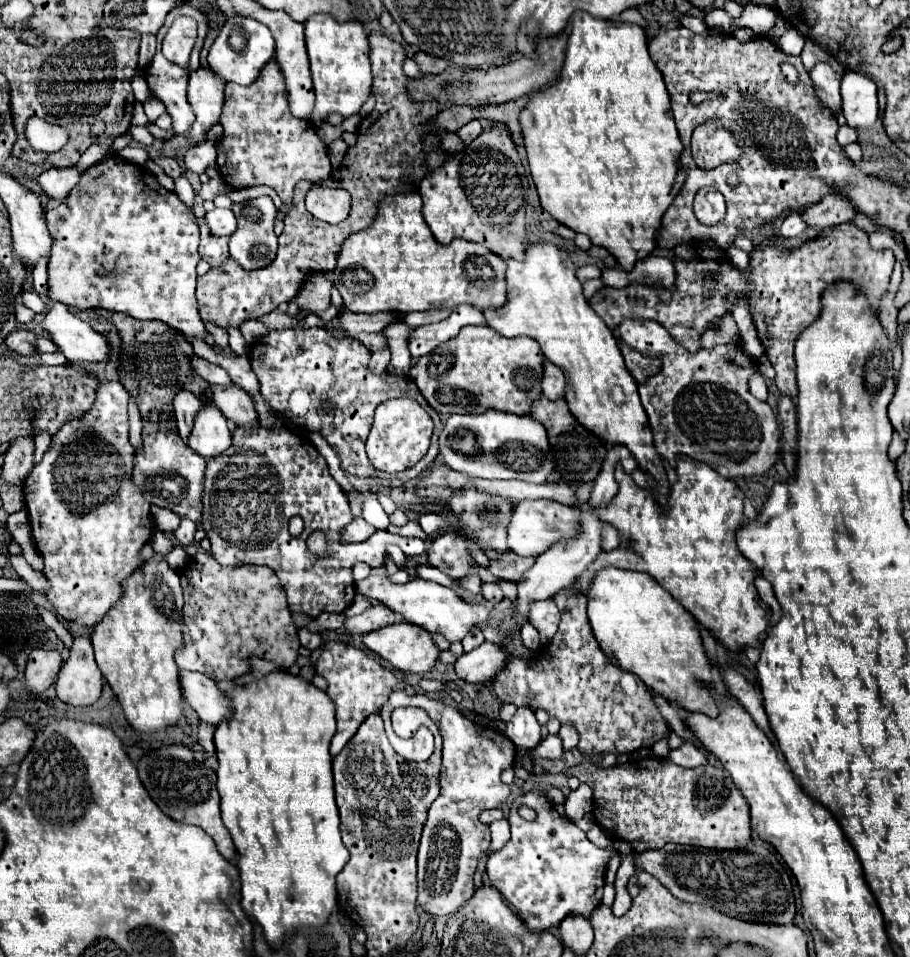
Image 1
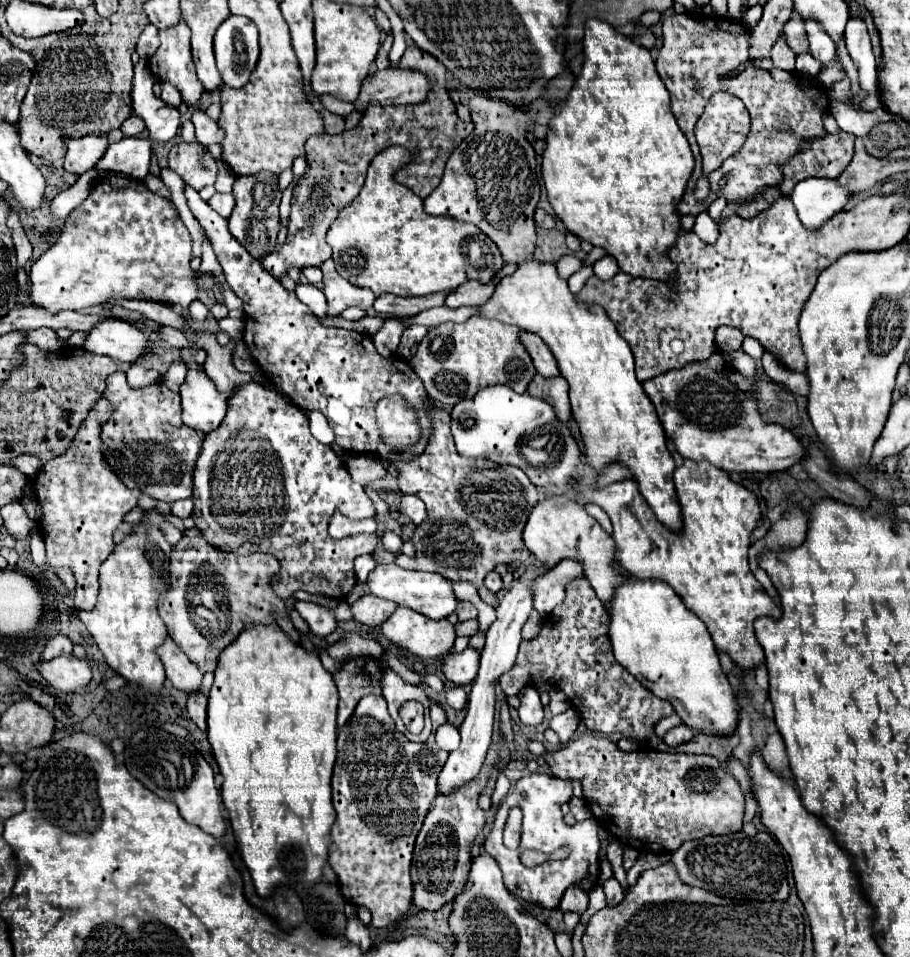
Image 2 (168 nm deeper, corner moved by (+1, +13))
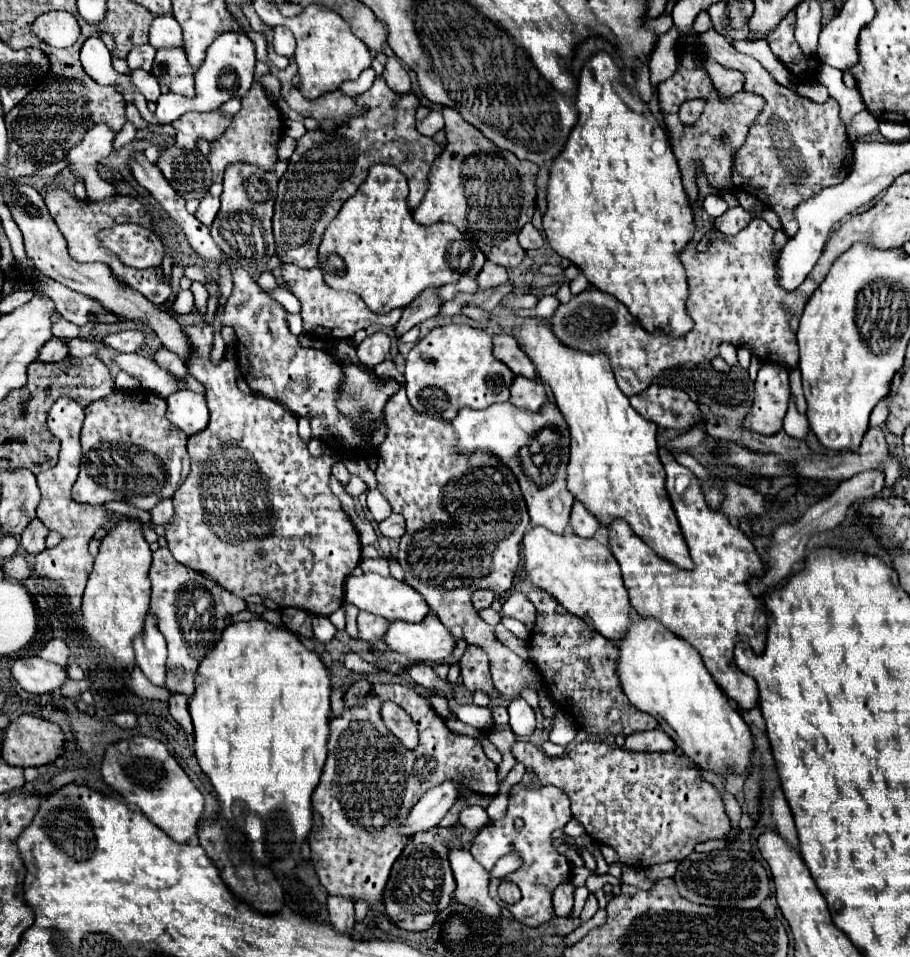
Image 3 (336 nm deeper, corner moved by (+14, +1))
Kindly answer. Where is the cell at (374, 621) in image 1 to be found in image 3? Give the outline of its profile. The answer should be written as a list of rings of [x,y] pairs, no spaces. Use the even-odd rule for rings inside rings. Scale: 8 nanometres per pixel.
[[[366,611],[358,613],[358,637],[362,641],[368,641],[368,643],[380,641],[384,637],[384,633],[388,631],[388,625],[390,625],[390,621],[384,617],[378,617],[378,615],[372,615]]]

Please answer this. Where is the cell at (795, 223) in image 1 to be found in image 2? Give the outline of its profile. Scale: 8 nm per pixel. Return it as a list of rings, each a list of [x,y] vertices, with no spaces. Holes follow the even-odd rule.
[[[827,177],[805,179],[795,185],[791,195],[797,215],[809,231],[817,231],[819,227],[823,227],[833,215],[837,215],[847,205],[849,199],[849,189]]]

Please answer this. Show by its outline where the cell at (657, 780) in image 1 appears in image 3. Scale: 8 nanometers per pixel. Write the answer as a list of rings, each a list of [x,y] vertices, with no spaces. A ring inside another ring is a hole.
[[[588,739],[578,743],[562,757],[548,757],[528,741],[516,741],[512,753],[520,763],[534,769],[542,785],[560,787],[570,797],[572,815],[584,825],[586,835],[600,845],[612,847],[618,853],[618,861],[622,865],[644,869],[656,863],[680,861],[692,853],[696,841],[724,839],[732,831],[718,789],[714,789],[714,785],[702,779],[692,767],[682,765],[674,751],[636,753],[620,747],[610,747],[604,741]]]

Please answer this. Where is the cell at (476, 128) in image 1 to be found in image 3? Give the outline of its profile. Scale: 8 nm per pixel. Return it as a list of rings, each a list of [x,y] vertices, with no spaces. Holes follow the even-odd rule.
[[[432,111],[424,121],[418,121],[418,131],[428,137],[434,137],[442,129],[444,129],[444,119],[440,111]]]

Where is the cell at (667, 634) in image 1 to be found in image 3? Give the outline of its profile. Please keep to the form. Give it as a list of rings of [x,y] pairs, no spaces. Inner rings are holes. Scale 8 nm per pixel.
[[[632,613],[630,627],[624,635],[624,639],[618,641],[620,657],[616,661],[616,675],[620,679],[620,685],[626,693],[626,697],[642,709],[644,713],[650,713],[662,731],[696,763],[698,767],[712,769],[714,773],[728,773],[734,769],[734,773],[744,775],[750,767],[750,753],[754,749],[750,729],[746,727],[740,713],[728,703],[728,697],[722,693],[722,689],[714,683],[712,675],[708,673],[706,665],[702,663],[702,657],[696,653],[688,641],[682,637],[676,637],[670,629],[654,621],[654,617],[642,617],[638,613]]]

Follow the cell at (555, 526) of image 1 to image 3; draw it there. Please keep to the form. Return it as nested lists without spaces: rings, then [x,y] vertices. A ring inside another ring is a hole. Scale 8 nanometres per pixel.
[[[532,525],[522,539],[524,573],[532,585],[554,595],[572,615],[582,617],[608,639],[624,637],[630,623],[628,591],[622,583],[620,567],[610,549],[596,539],[582,539],[580,535],[566,531],[562,535]]]

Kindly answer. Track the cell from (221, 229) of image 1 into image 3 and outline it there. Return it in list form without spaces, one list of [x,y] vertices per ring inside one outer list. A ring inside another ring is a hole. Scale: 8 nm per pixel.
[[[204,197],[194,215],[198,221],[202,221],[206,227],[210,227],[214,217],[218,215],[218,211],[220,211],[220,199],[218,197]]]

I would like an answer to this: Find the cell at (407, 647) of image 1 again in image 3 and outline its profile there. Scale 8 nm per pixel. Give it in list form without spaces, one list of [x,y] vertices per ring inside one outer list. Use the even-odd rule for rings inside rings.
[[[430,613],[420,623],[392,621],[384,635],[384,643],[392,651],[404,655],[410,663],[442,663],[452,653],[456,639],[440,623],[440,619]]]

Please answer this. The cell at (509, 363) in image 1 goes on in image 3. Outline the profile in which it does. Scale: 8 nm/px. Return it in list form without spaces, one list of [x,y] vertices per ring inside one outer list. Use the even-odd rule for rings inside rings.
[[[444,325],[420,339],[406,357],[406,391],[418,413],[452,421],[462,407],[486,409],[492,403],[508,401],[514,373],[492,355],[492,335],[470,325]]]

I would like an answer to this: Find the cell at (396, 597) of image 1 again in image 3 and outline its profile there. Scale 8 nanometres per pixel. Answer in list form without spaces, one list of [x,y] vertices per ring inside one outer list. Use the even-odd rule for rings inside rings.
[[[364,573],[360,577],[350,575],[344,583],[344,597],[346,601],[354,603],[358,609],[386,617],[388,621],[402,619],[410,623],[420,623],[430,613],[428,603],[424,601],[424,597],[420,597],[420,593],[416,593],[416,589],[412,589],[404,581],[398,581],[394,577],[382,577],[378,573]]]

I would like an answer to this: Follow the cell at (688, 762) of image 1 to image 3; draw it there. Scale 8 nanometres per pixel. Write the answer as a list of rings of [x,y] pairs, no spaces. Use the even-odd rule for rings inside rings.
[[[652,729],[652,731],[642,731],[636,735],[630,735],[624,743],[626,749],[648,753],[648,751],[674,751],[676,743],[662,731],[662,729]]]

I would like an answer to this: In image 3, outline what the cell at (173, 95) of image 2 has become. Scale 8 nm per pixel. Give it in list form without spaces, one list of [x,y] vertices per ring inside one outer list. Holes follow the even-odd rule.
[[[136,69],[130,73],[130,77],[132,77],[132,83],[138,87],[138,91],[146,97],[146,101],[158,101],[160,87],[158,87],[158,81],[152,77],[152,73]]]

